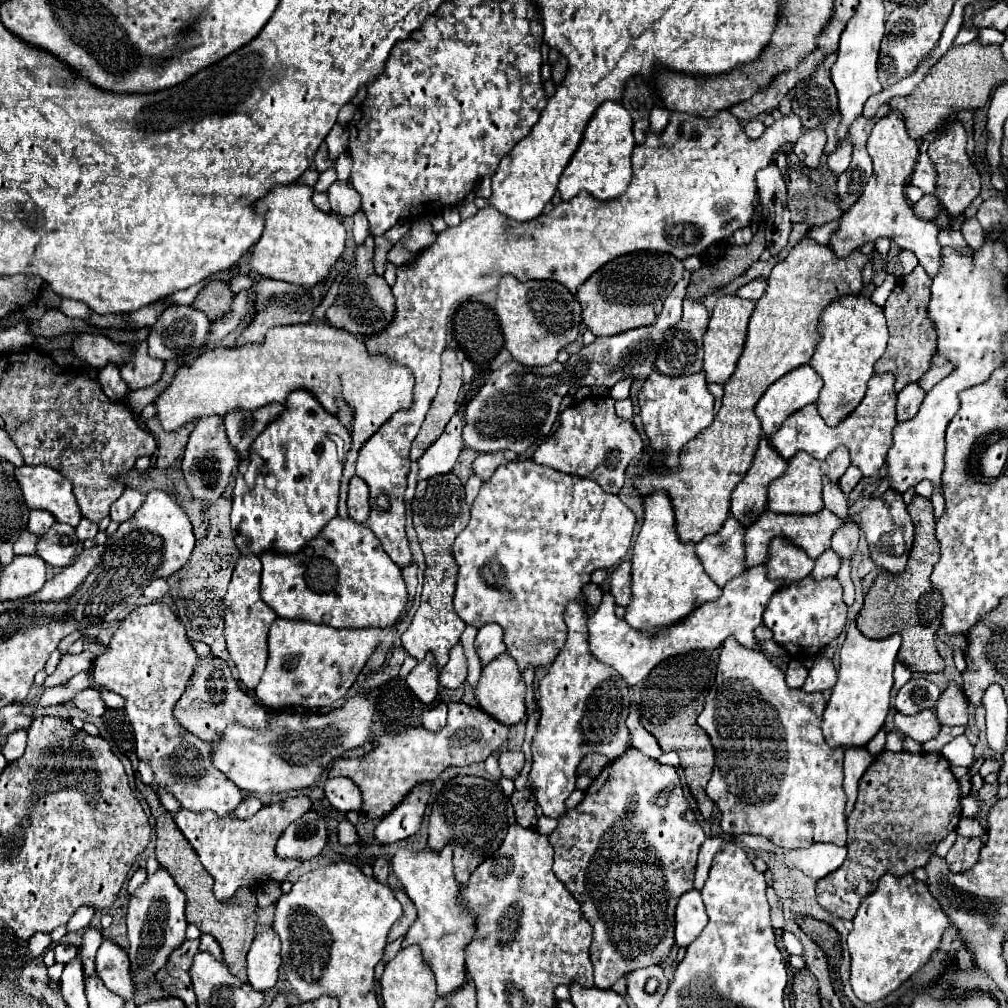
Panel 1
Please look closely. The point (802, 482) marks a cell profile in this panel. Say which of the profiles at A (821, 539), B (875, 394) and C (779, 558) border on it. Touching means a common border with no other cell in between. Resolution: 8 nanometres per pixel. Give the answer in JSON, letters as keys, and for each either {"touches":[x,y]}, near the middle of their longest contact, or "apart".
{"A":{"touches":[793,514]},"B":{"touches":[808,455]},"C":"apart"}

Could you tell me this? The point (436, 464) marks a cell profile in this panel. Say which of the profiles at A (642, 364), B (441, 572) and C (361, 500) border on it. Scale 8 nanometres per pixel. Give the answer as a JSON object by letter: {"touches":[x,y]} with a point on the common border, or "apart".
{"A":{"touches":[462,430]},"B":{"touches":[434,475]},"C":"apart"}

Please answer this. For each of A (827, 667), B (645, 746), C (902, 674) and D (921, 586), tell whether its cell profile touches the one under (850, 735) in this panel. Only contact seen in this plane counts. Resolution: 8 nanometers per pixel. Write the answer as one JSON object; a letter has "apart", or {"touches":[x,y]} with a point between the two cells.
{"A":{"touches":[836,681]},"B":"apart","C":{"touches":[893,673]},"D":{"touches":[879,638]}}

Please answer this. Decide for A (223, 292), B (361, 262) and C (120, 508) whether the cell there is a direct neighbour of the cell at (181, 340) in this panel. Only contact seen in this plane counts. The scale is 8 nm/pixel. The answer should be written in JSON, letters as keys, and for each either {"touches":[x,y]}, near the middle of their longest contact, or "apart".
{"A":{"touches":[202,313]},"B":"apart","C":"apart"}

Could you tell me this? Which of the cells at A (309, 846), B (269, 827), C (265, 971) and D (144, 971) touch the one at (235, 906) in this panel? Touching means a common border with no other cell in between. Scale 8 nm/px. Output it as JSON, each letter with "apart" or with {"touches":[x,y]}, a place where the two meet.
{"A":"apart","B":{"touches":[204,866]},"C":{"touches":[246,958]},"D":{"touches":[179,888]}}

